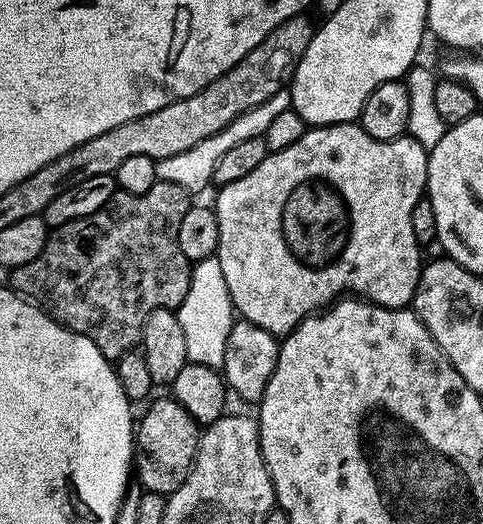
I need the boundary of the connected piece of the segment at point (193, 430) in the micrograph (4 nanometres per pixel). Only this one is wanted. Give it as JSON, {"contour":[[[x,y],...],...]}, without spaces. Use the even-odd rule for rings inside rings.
{"contour":[[[171,398],[155,400],[147,405],[149,408],[144,417],[141,420],[139,417],[134,428],[134,476],[140,479],[138,484],[143,491],[156,492],[167,498],[180,489],[182,482],[186,482],[196,460],[202,428],[194,418],[190,418],[190,414],[186,414],[178,401]]]}

